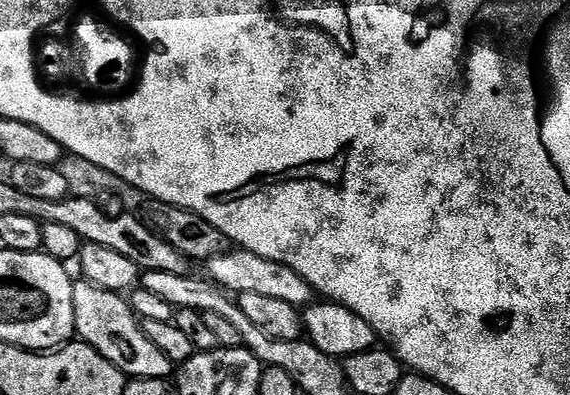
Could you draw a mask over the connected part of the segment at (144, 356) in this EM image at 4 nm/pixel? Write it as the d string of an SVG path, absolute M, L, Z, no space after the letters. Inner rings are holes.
M79 280L73 286L72 303L75 306L75 332L80 341L96 348L105 359L123 371L126 377L163 379L174 373L174 363L167 360L167 356L146 336L131 305L120 293L100 289L90 282Z

